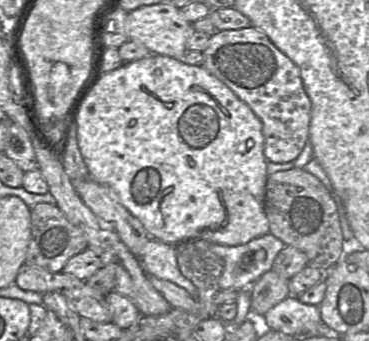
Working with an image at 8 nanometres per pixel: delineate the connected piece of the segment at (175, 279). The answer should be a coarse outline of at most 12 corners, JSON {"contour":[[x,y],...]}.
{"contour":[[151,238],[139,261],[148,275],[191,294],[196,286],[178,267],[175,244]]}

